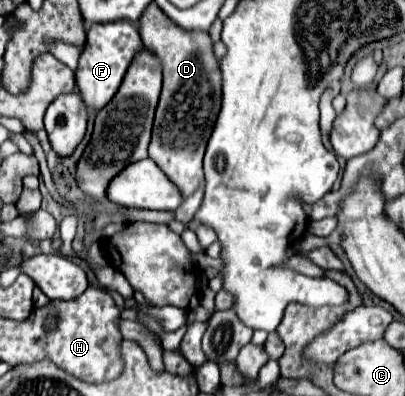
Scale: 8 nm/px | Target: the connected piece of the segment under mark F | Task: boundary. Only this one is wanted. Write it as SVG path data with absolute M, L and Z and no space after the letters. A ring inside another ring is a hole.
M130 21L100 23L88 29L86 45L76 69L76 87L80 95L84 95L84 105L88 105L88 109L102 109L114 97L130 61L140 51L138 47L142 47L142 39L136 25Z

